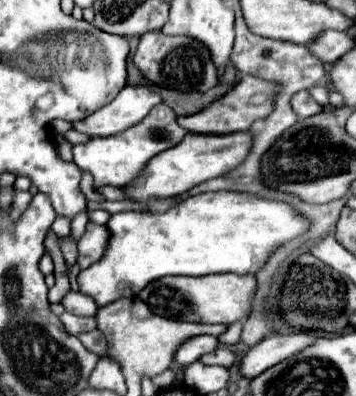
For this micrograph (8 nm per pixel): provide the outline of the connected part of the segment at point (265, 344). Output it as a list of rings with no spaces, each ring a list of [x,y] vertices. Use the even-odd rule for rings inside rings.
[[[293,332],[293,334],[273,334],[261,340],[257,346],[249,348],[245,358],[241,360],[241,372],[247,378],[255,378],[265,372],[265,368],[291,358],[293,354],[305,350],[317,340],[313,332]]]

